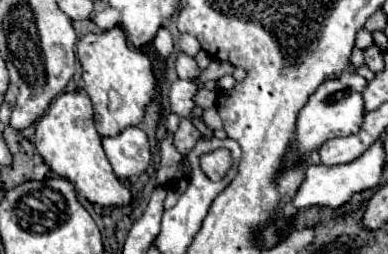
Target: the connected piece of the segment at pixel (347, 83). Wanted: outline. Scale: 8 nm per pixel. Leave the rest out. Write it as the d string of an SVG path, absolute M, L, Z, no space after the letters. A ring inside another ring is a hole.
M344 70L336 78L330 78L318 86L318 90L310 96L308 104L300 110L296 122L296 142L286 156L288 164L294 164L302 158L308 158L310 150L318 150L326 140L356 134L362 118L364 118L364 102L362 90L366 90L366 78L360 76L356 70Z

